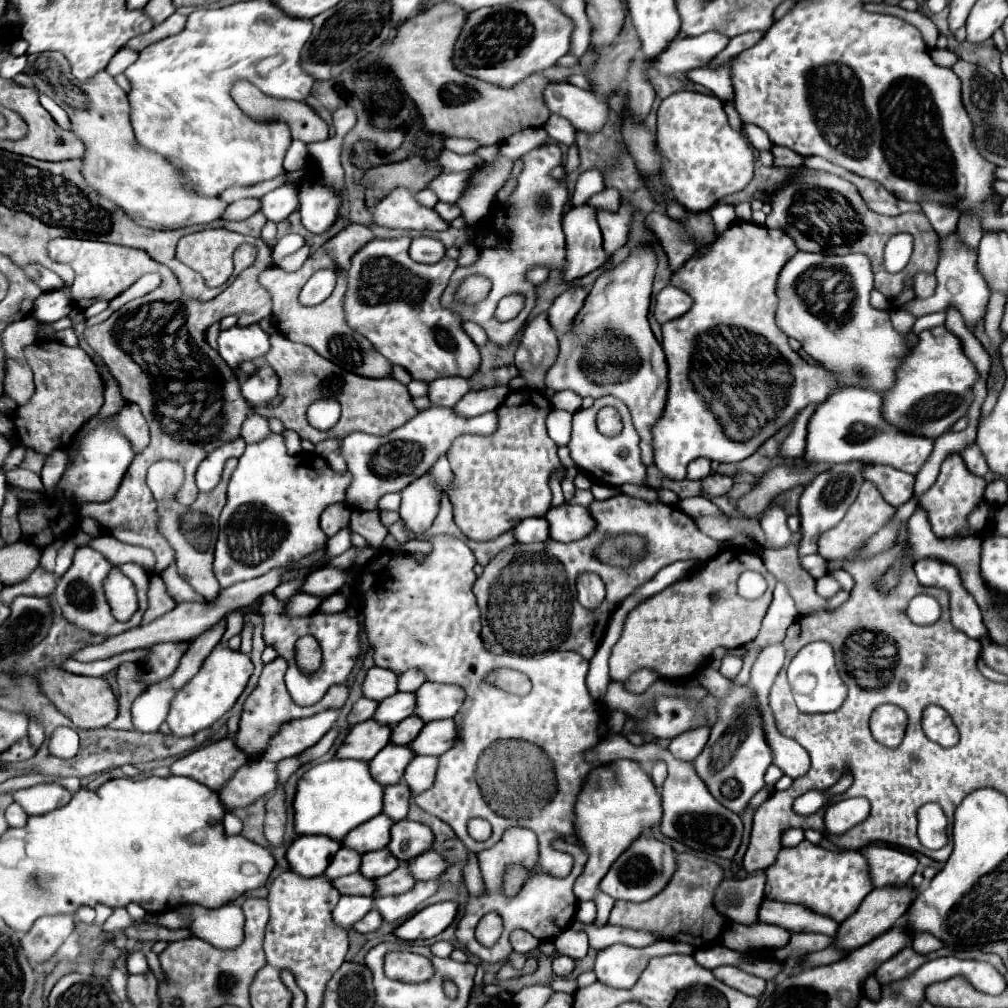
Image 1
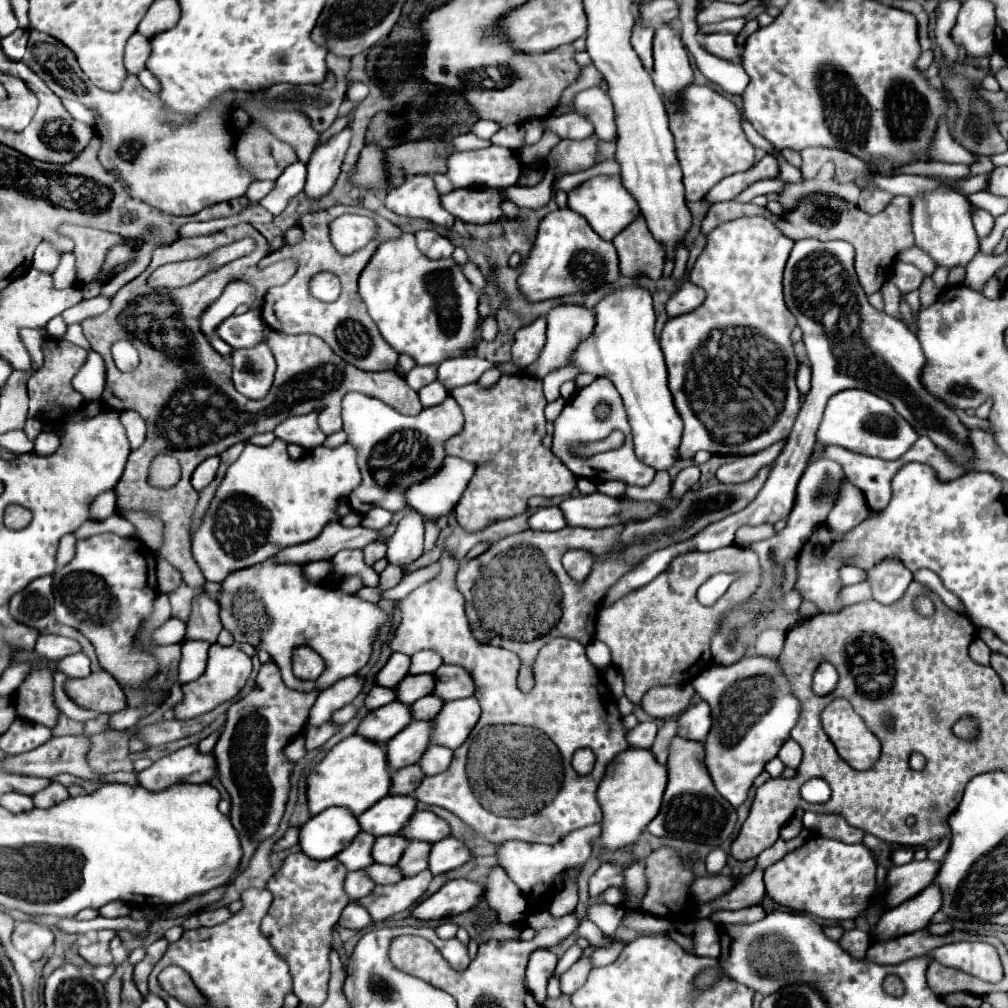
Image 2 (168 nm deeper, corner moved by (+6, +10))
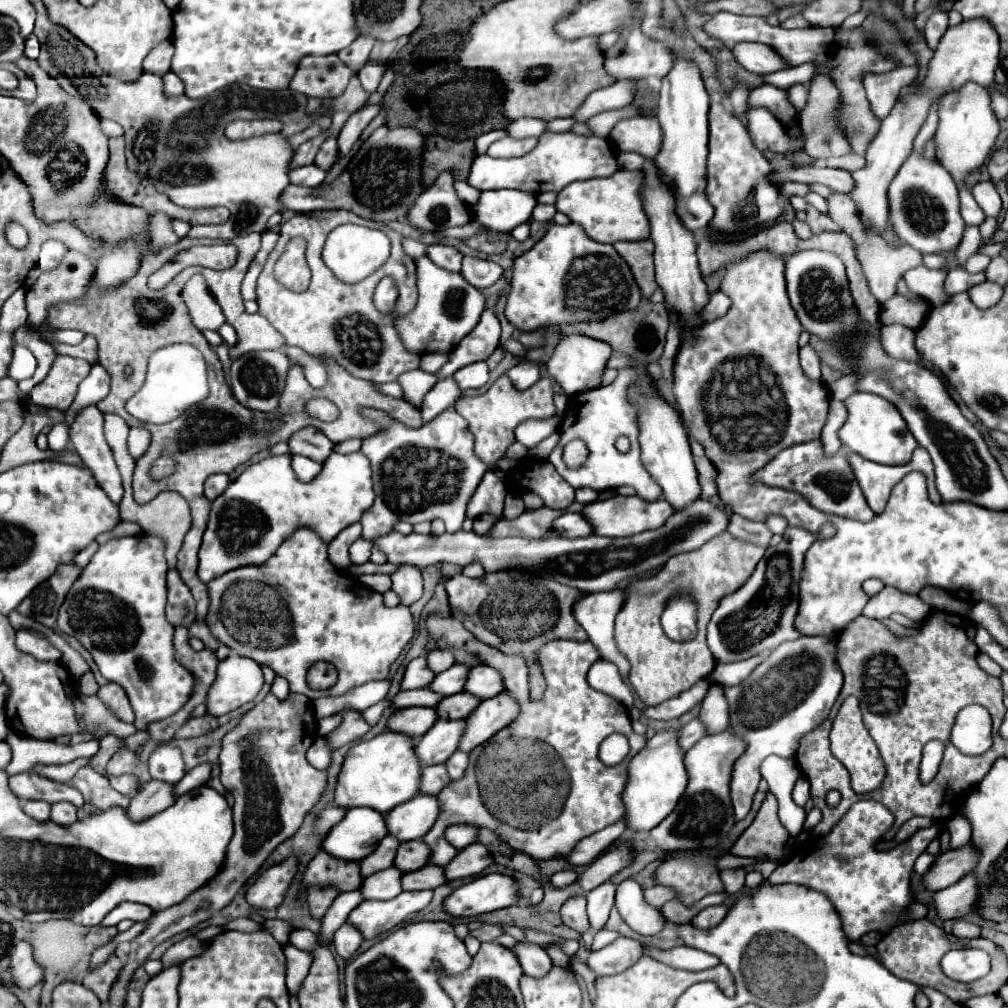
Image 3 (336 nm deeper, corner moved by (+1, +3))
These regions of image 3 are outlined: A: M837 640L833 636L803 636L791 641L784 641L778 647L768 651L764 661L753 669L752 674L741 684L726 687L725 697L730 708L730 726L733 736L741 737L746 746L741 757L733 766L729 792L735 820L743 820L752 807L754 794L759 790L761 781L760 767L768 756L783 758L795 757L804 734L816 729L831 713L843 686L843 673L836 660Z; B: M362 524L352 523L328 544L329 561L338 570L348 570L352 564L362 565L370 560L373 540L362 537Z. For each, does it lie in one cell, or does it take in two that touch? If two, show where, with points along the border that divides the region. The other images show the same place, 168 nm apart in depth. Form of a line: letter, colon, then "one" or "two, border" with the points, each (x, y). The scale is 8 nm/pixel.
A: one
B: two, border (360, 535), (348, 548), (349, 557), (354, 562)

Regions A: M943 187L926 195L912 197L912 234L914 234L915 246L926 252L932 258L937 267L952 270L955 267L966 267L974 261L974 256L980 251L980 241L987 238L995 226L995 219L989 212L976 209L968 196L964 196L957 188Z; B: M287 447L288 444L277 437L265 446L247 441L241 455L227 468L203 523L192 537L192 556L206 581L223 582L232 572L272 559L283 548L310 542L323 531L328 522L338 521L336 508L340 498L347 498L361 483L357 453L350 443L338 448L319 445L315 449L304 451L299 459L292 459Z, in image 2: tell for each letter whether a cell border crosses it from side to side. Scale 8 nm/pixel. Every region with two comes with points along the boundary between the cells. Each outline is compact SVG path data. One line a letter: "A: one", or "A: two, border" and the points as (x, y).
A: two, border (975, 208), (972, 211), (971, 218), (972, 226), (979, 241)
B: one

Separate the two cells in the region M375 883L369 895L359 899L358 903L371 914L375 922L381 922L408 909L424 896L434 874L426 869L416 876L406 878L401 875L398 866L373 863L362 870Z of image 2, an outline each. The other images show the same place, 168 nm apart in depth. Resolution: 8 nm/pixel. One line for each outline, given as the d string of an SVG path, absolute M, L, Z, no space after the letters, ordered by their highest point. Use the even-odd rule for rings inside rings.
M373 863L362 870L375 885L391 885L399 882L404 877L398 866Z
M426 869L411 878L404 877L391 885L375 885L369 895L359 899L358 903L371 914L375 922L381 922L408 909L424 896L434 874Z

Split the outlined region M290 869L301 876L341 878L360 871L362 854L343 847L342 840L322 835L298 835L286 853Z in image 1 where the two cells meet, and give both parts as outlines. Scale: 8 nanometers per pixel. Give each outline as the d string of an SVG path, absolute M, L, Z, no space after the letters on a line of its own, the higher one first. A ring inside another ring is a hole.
M298 835L287 849L290 869L301 876L324 875L333 856L343 847L342 840L322 835Z
M342 847L336 856L333 856L329 867L324 872L324 875L329 877L331 881L341 876L347 876L360 871L362 863L362 854L356 849Z

